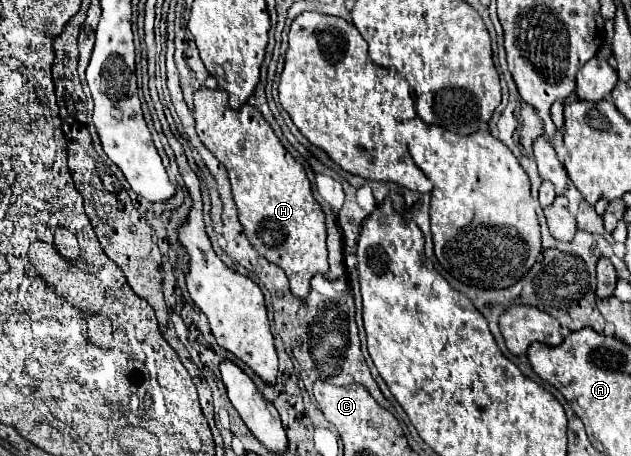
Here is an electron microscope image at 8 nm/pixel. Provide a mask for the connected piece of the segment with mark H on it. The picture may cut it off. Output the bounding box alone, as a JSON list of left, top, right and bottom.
[195,88,329,298]

